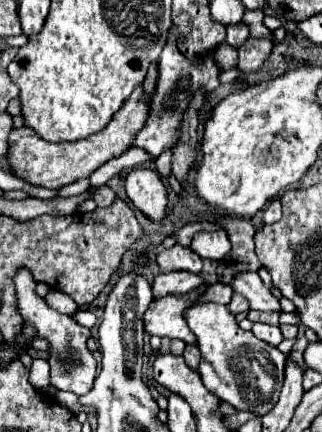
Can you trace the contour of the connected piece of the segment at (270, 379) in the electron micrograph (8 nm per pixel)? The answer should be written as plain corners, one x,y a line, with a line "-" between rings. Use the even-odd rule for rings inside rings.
195,300
185,312
185,320
197,336
201,350
199,374
203,384
237,410
253,410
259,416
269,412
277,404
279,388
283,386
285,354
271,344
263,344
253,332
241,330
235,316
223,304

